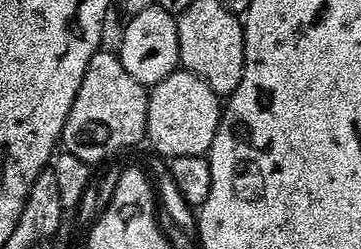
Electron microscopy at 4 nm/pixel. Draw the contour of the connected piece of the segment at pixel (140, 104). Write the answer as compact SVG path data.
M98 51L91 63L87 63L83 83L79 83L79 95L75 95L75 103L71 103L67 123L63 123L61 132L60 144L64 152L90 163L146 140L149 89L141 85L135 75L127 72L116 52L105 52Z

